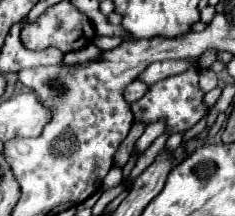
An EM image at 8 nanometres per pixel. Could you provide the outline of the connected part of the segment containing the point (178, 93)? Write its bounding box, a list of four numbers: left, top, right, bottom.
[131,66,207,134]

